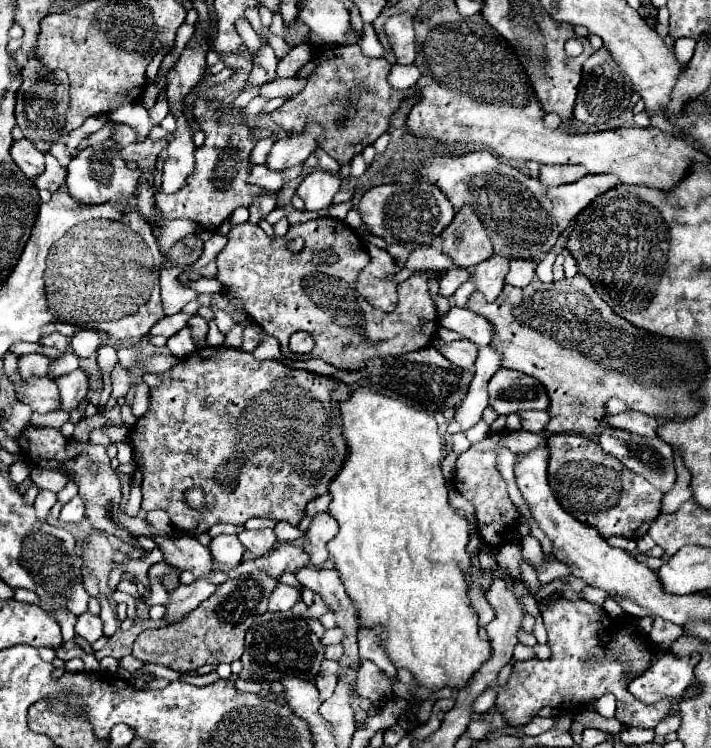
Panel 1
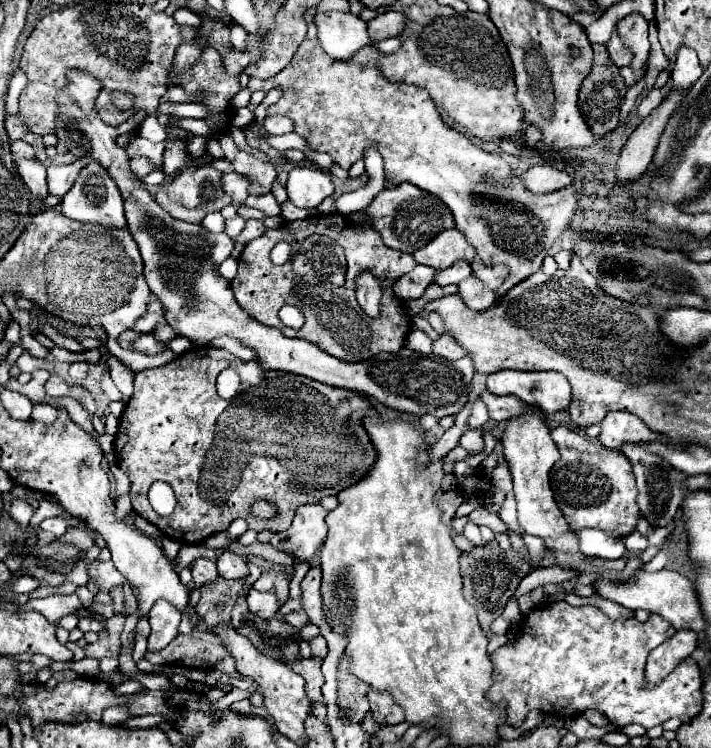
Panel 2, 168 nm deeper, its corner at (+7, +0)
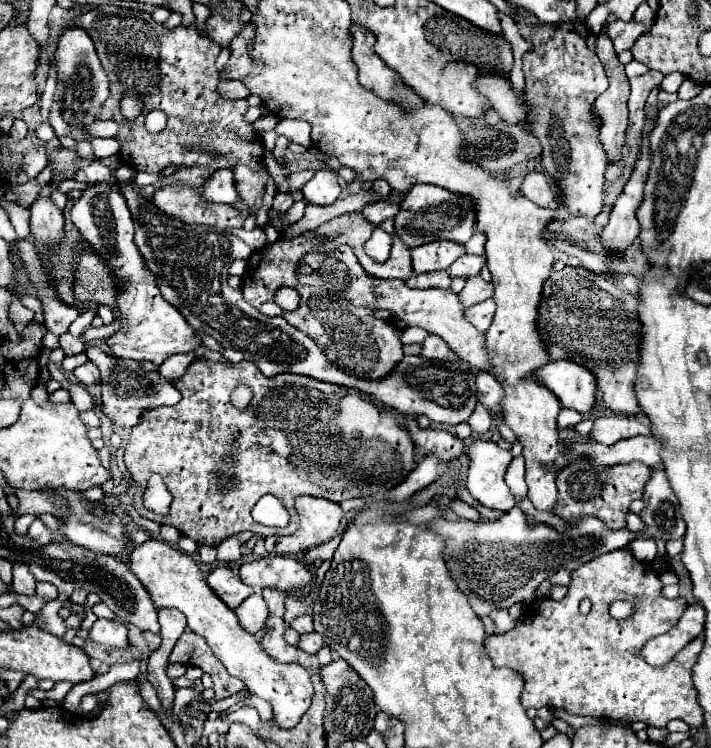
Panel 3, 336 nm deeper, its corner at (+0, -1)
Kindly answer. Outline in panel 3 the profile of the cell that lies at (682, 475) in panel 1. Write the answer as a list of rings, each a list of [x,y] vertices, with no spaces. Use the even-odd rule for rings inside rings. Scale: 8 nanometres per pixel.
[[[613,414],[613,416],[603,416],[603,418],[595,418],[593,422],[593,430],[589,434],[589,438],[593,442],[611,446],[619,440],[625,438],[633,438],[637,434],[645,434],[651,436],[649,430],[649,422],[647,418],[631,418],[631,416],[621,416],[621,414]]]

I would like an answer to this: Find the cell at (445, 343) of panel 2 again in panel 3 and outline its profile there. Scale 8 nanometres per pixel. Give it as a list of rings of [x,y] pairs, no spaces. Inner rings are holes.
[[[427,336],[421,346],[421,358],[425,360],[441,360],[441,362],[455,362],[457,356],[439,340],[439,336]]]

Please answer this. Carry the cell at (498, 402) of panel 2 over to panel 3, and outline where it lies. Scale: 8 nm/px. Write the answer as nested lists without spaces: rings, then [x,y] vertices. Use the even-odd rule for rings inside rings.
[[[477,372],[475,384],[477,384],[477,398],[479,398],[479,402],[483,406],[491,408],[491,410],[499,410],[505,392],[503,392],[501,384],[495,380],[495,376],[491,372]]]

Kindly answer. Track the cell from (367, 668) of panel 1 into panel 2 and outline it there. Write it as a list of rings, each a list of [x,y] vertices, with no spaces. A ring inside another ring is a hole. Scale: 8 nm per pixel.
[[[344,657],[344,661],[340,663],[340,673],[338,673],[340,675],[340,687],[338,687],[340,707],[344,707],[344,715],[348,715],[348,719],[362,721],[370,709],[368,705],[370,685],[358,679],[356,675],[352,675],[348,667],[350,667],[350,659]]]

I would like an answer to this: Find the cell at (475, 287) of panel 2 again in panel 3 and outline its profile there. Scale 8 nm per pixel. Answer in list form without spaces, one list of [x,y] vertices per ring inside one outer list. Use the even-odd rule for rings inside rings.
[[[493,298],[489,300],[483,300],[481,304],[475,304],[471,308],[465,310],[465,318],[475,326],[479,328],[481,334],[485,334],[493,322],[493,314],[495,314],[495,302]]]

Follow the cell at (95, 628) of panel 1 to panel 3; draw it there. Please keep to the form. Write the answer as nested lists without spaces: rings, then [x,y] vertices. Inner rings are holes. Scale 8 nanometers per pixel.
[[[95,620],[95,624],[89,630],[89,638],[97,644],[115,646],[115,648],[127,648],[127,626],[117,620]]]

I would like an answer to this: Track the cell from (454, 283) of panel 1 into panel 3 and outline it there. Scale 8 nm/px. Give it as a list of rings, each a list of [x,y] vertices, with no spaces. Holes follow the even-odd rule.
[[[465,254],[461,256],[459,260],[455,260],[449,268],[449,274],[451,278],[457,278],[457,276],[463,276],[463,278],[469,278],[469,276],[477,276],[479,270],[483,268],[485,264],[485,256],[473,256],[473,254]]]

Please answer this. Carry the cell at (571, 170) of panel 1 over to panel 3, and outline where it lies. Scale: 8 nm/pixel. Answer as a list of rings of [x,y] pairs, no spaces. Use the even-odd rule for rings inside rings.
[[[529,172],[521,184],[521,194],[543,208],[559,208],[559,194],[555,192],[555,184],[545,172]]]

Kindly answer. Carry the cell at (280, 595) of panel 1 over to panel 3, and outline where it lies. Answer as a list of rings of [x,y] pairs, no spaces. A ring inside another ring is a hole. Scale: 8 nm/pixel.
[[[253,594],[247,600],[243,600],[243,604],[239,608],[235,608],[235,616],[237,616],[243,630],[255,634],[265,626],[267,604],[261,598],[261,594]]]

